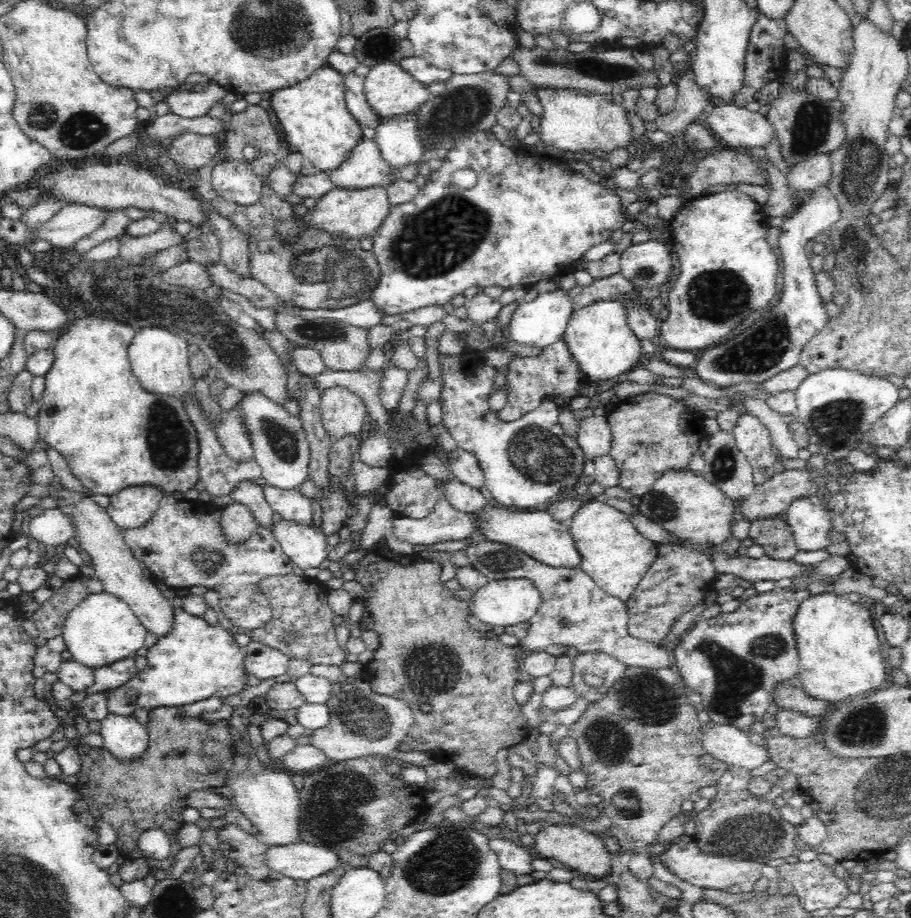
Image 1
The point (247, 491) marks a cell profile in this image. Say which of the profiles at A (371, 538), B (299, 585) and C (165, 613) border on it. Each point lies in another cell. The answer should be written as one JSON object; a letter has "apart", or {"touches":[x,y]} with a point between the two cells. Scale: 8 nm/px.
{"A":"apart","B":"apart","C":"apart"}

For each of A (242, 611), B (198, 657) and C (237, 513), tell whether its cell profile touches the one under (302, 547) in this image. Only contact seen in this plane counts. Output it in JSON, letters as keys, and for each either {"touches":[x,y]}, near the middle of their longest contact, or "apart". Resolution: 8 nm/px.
{"A":{"touches":[283,550]},"B":"apart","C":"apart"}

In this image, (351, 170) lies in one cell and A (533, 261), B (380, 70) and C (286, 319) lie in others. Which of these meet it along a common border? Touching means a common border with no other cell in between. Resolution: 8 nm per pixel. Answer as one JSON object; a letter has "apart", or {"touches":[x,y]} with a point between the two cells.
{"A":"apart","B":"apart","C":"apart"}

